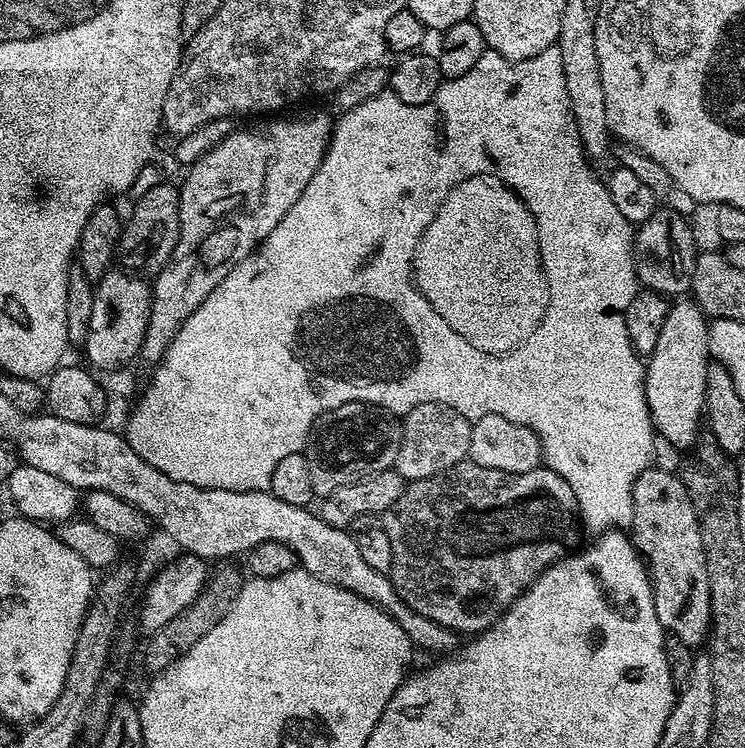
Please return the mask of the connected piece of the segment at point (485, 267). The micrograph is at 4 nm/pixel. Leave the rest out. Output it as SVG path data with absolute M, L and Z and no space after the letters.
M471 176L444 195L439 210L420 235L412 257L412 279L426 302L446 318L450 330L491 356L513 352L544 321L548 274L540 257L536 223L524 201L497 176Z

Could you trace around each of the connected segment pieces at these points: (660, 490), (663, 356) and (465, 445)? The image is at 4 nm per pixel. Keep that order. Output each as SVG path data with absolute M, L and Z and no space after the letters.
M656 467L642 470L634 482L630 539L646 561L658 622L687 648L696 650L707 641L712 627L702 530L698 530L698 514L694 514L690 494L679 475Z
M692 298L671 301L658 346L647 357L644 369L644 393L652 427L668 444L676 448L691 449L697 441L696 423L701 423L706 394L706 370L710 363L708 354L709 317Z
M431 404L414 406L414 410L403 413L400 449L394 465L394 471L405 481L430 478L439 472L445 472L450 466L468 459L470 450L470 430L472 421L467 420L452 408L443 406L435 410Z

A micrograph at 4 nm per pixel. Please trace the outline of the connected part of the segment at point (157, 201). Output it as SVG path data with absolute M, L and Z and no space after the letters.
M161 182L144 196L135 199L130 222L121 231L119 249L125 254L131 269L142 268L155 274L164 268L181 233L180 191L170 182Z

